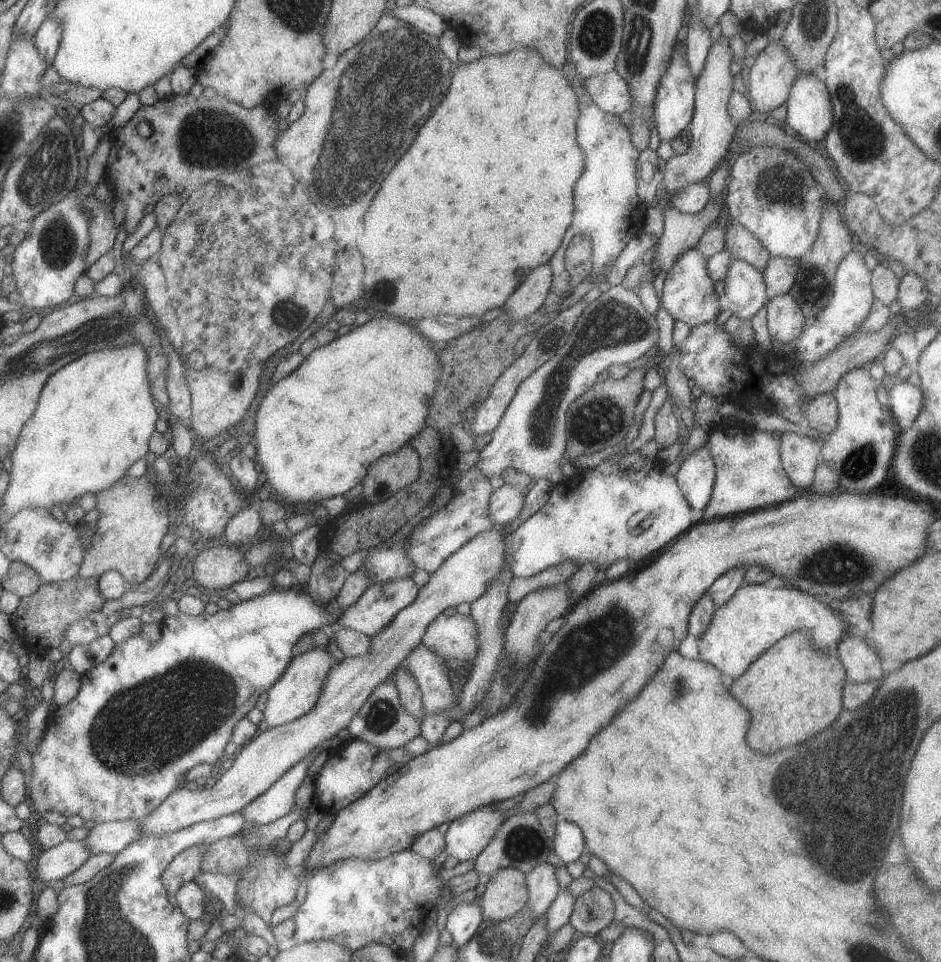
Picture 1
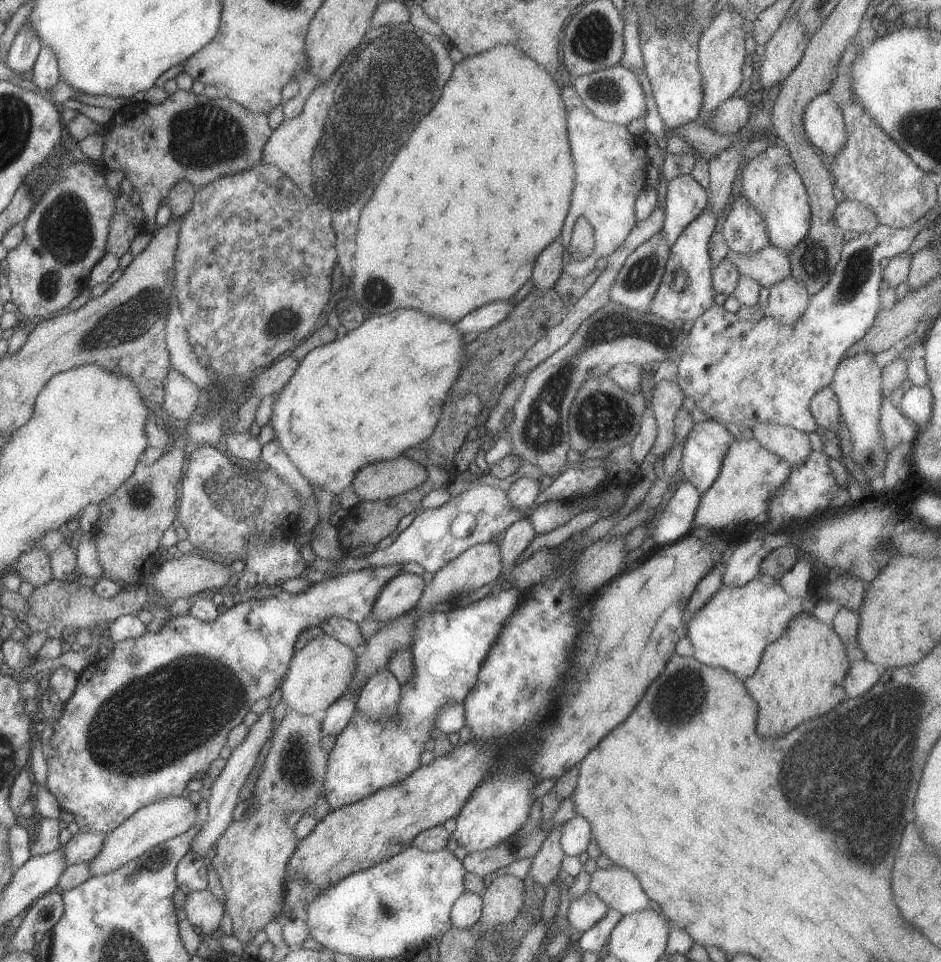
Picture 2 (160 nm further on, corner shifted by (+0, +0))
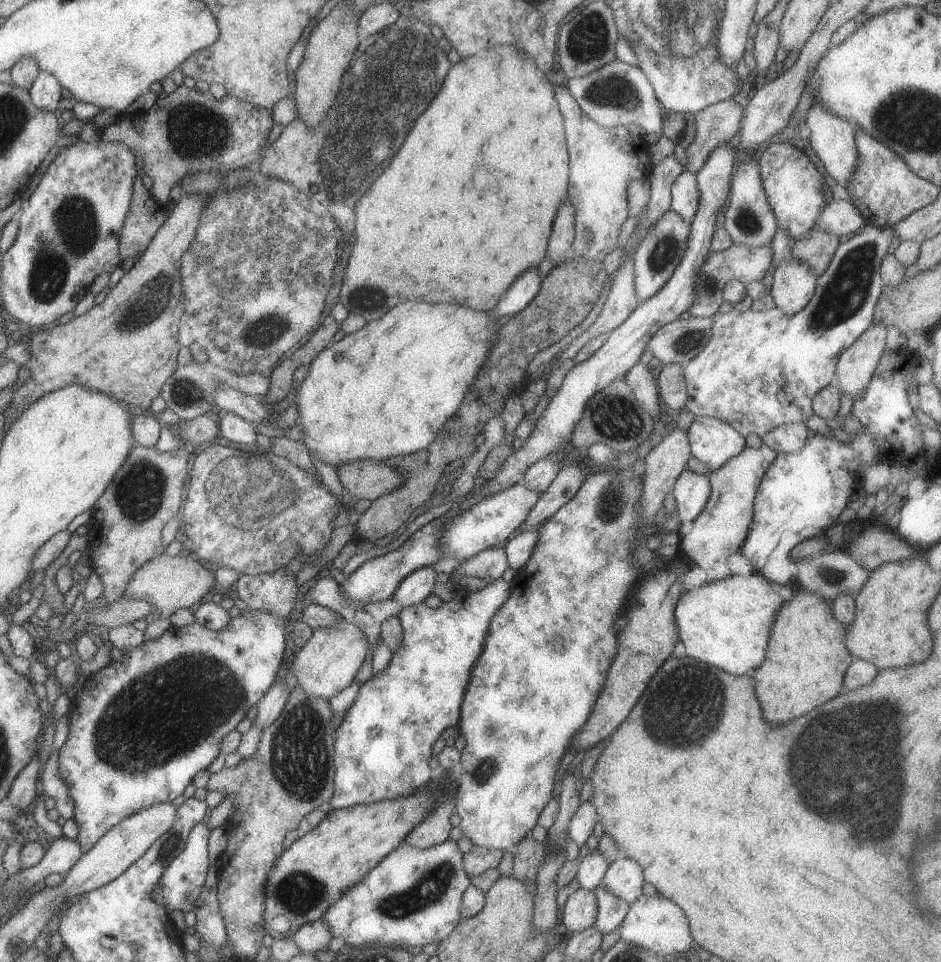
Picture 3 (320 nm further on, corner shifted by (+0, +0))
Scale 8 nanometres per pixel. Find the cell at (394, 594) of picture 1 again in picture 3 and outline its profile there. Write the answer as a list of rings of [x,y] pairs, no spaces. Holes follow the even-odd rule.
[[[432,566],[420,568],[402,580],[394,598],[402,604],[402,608],[422,603],[430,596],[437,581],[437,573]]]

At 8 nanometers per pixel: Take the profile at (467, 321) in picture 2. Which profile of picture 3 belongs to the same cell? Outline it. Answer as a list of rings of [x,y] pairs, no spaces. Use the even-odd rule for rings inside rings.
[[[539,266],[518,276],[508,291],[498,300],[498,304],[490,310],[494,318],[520,313],[536,297],[542,288],[542,276]]]

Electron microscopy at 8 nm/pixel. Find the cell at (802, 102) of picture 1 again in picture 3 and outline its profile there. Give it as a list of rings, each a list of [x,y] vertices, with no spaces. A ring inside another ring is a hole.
[[[818,102],[812,104],[808,110],[807,118],[814,159],[822,163],[822,166],[828,171],[831,178],[836,180],[838,185],[848,186],[852,180],[852,174],[856,170],[856,162],[858,162],[855,142],[856,128],[848,120],[826,110],[826,106],[822,108],[822,104],[818,104]]]

